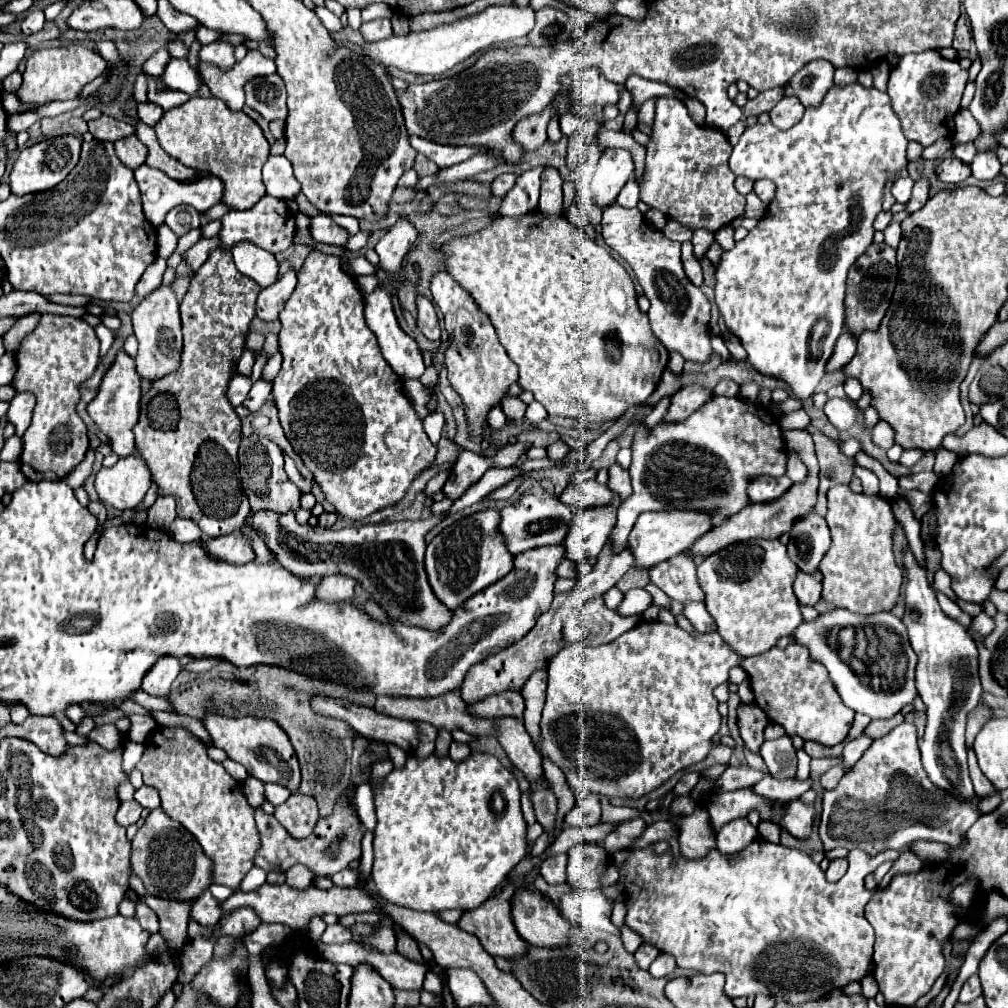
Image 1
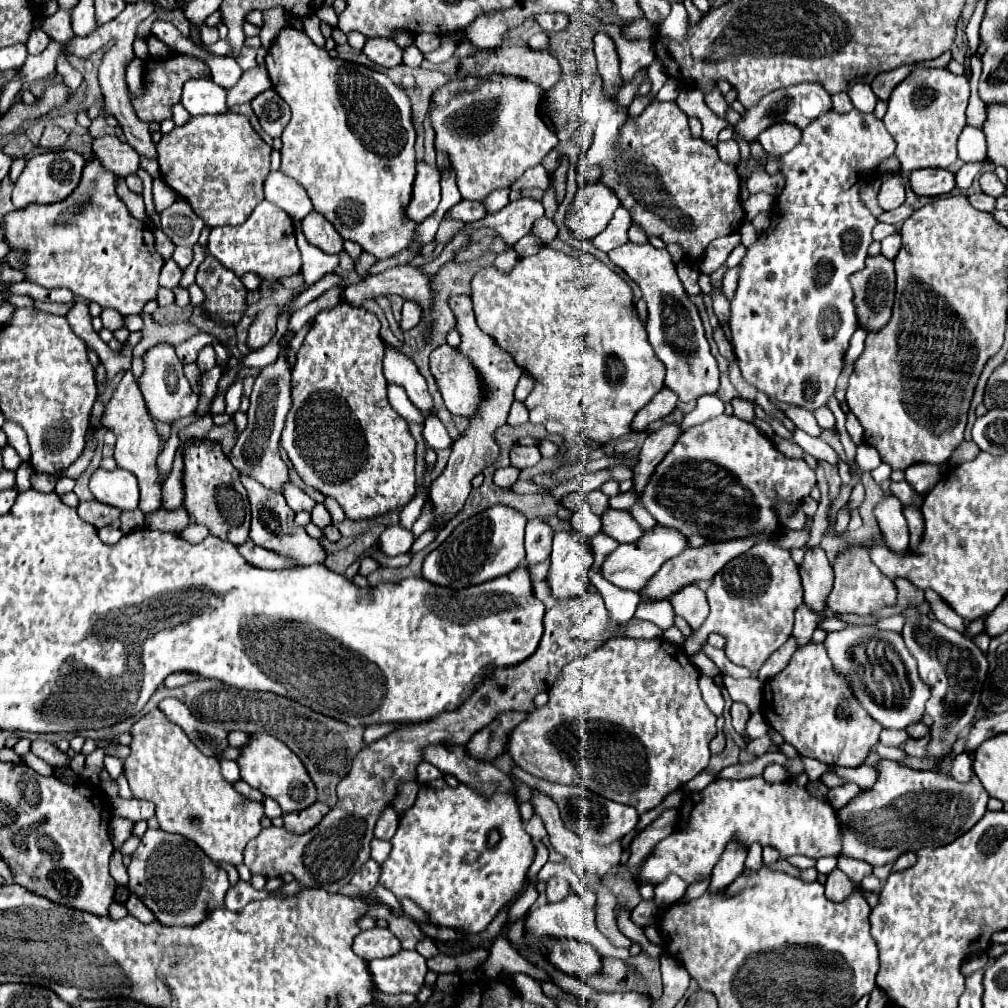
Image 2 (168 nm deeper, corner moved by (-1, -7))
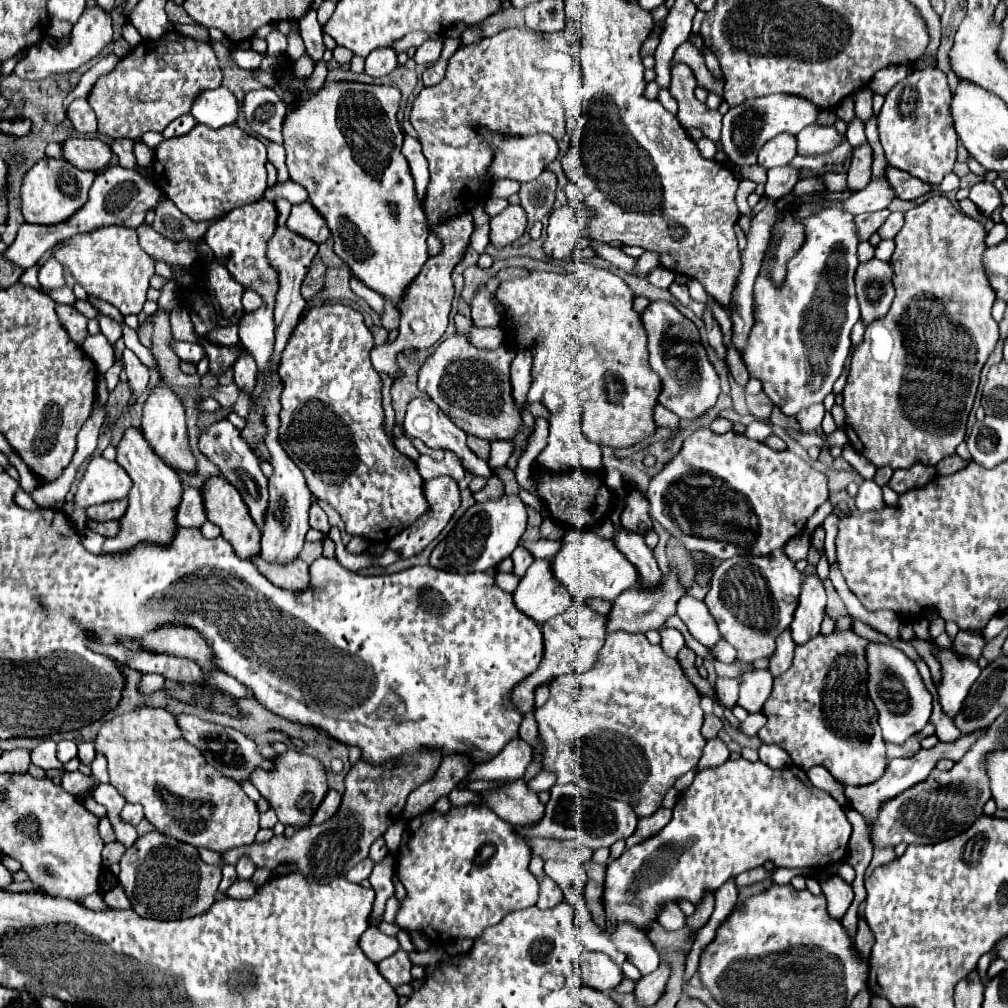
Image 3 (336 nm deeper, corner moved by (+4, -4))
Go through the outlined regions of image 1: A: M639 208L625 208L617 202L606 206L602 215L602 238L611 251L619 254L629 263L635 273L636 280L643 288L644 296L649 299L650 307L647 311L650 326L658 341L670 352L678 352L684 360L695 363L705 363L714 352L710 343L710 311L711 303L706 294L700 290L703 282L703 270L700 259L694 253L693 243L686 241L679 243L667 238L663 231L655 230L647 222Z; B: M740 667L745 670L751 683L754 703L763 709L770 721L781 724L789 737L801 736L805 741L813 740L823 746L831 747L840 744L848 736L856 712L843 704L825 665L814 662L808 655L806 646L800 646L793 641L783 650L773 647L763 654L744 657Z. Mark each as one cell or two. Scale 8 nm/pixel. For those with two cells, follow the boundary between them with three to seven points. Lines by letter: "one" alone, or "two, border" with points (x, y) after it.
A: two, border (681, 243), (680, 260), (683, 271), (686, 277), (695, 286), (699, 287)
B: one

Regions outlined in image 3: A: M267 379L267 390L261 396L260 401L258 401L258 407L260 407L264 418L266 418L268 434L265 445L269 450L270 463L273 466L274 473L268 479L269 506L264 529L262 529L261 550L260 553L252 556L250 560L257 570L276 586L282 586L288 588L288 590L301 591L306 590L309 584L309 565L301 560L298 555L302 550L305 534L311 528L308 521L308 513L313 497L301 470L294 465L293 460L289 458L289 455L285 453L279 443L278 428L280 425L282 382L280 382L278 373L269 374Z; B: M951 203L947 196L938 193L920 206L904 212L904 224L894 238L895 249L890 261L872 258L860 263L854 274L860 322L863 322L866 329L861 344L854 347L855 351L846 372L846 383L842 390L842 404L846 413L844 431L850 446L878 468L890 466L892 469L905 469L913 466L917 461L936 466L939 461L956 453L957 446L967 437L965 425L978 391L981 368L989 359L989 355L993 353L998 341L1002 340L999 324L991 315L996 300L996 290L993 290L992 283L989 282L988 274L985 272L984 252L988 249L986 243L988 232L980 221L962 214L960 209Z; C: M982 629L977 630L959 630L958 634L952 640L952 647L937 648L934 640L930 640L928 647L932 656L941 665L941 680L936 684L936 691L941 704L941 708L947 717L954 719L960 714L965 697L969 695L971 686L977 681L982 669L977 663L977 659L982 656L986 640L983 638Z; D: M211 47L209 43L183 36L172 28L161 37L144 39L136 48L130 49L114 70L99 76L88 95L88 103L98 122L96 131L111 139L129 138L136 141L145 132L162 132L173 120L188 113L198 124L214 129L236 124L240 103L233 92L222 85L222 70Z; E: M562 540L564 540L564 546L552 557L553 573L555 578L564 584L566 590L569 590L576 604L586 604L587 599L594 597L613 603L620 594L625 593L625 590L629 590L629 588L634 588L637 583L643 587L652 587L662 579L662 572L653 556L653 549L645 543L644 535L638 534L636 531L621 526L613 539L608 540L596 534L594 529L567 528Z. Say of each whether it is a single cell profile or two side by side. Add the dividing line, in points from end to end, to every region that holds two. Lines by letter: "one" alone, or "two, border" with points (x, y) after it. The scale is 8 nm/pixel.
A: two, border (261, 552), (261, 555), (268, 561), (285, 562), (295, 556), (297, 557)
B: two, border (890, 261), (894, 295), (887, 311), (881, 317), (865, 326)
C: two, border (951, 647), (961, 654), (976, 659)
D: two, border (221, 85), (200, 91), (192, 99), (189, 107), (190, 112)
E: two, border (613, 538), (613, 543), (616, 547), (639, 572), (639, 582)

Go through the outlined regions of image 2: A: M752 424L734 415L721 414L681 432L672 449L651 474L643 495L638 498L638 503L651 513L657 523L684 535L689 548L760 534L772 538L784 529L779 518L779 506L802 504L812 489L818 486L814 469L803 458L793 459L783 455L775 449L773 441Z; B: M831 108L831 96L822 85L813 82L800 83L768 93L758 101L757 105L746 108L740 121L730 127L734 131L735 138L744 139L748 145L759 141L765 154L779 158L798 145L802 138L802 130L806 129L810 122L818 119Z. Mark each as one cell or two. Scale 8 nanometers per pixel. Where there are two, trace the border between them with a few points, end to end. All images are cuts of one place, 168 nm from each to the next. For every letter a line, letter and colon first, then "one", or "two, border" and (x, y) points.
A: one
B: two, border (801, 130), (793, 124), (778, 121), (764, 129), (759, 135), (759, 140)

